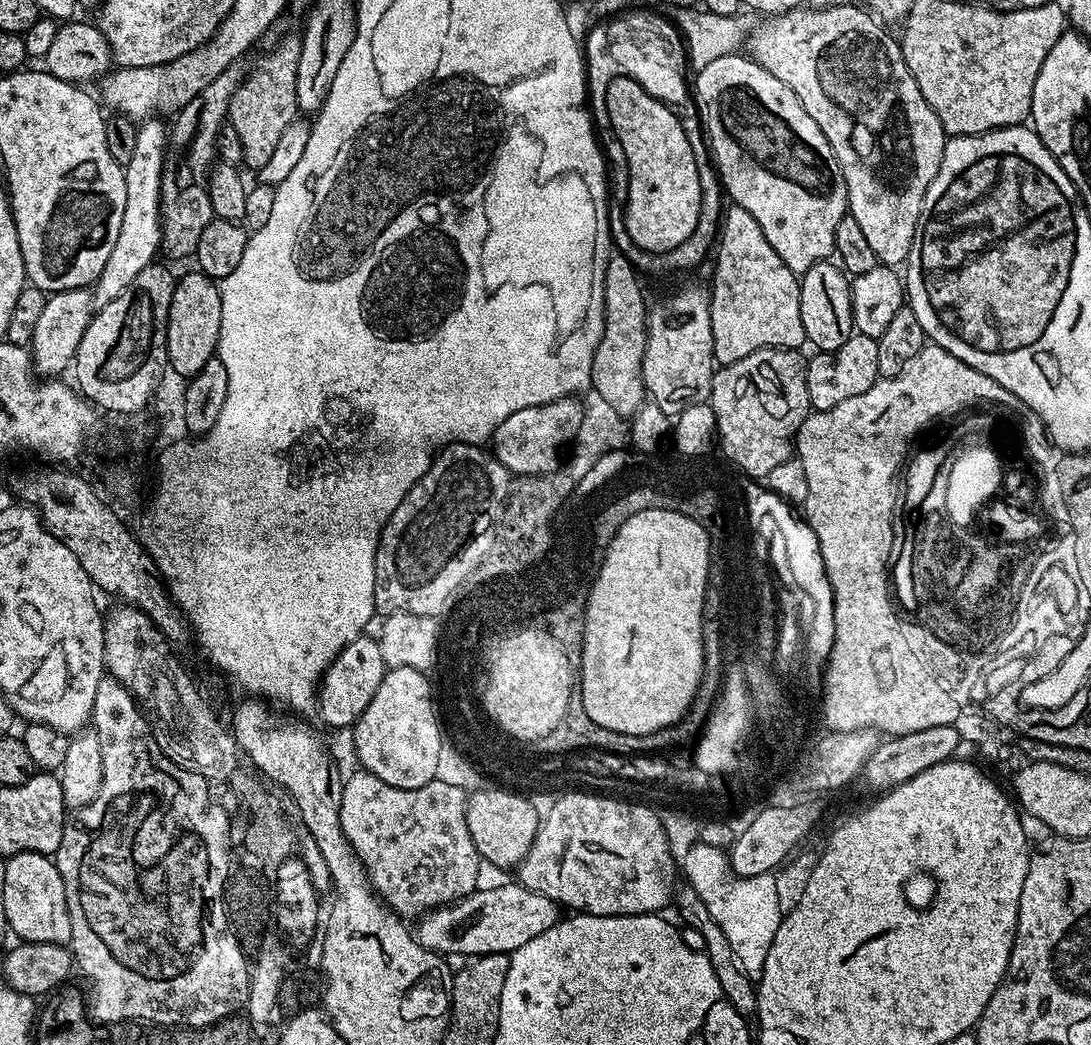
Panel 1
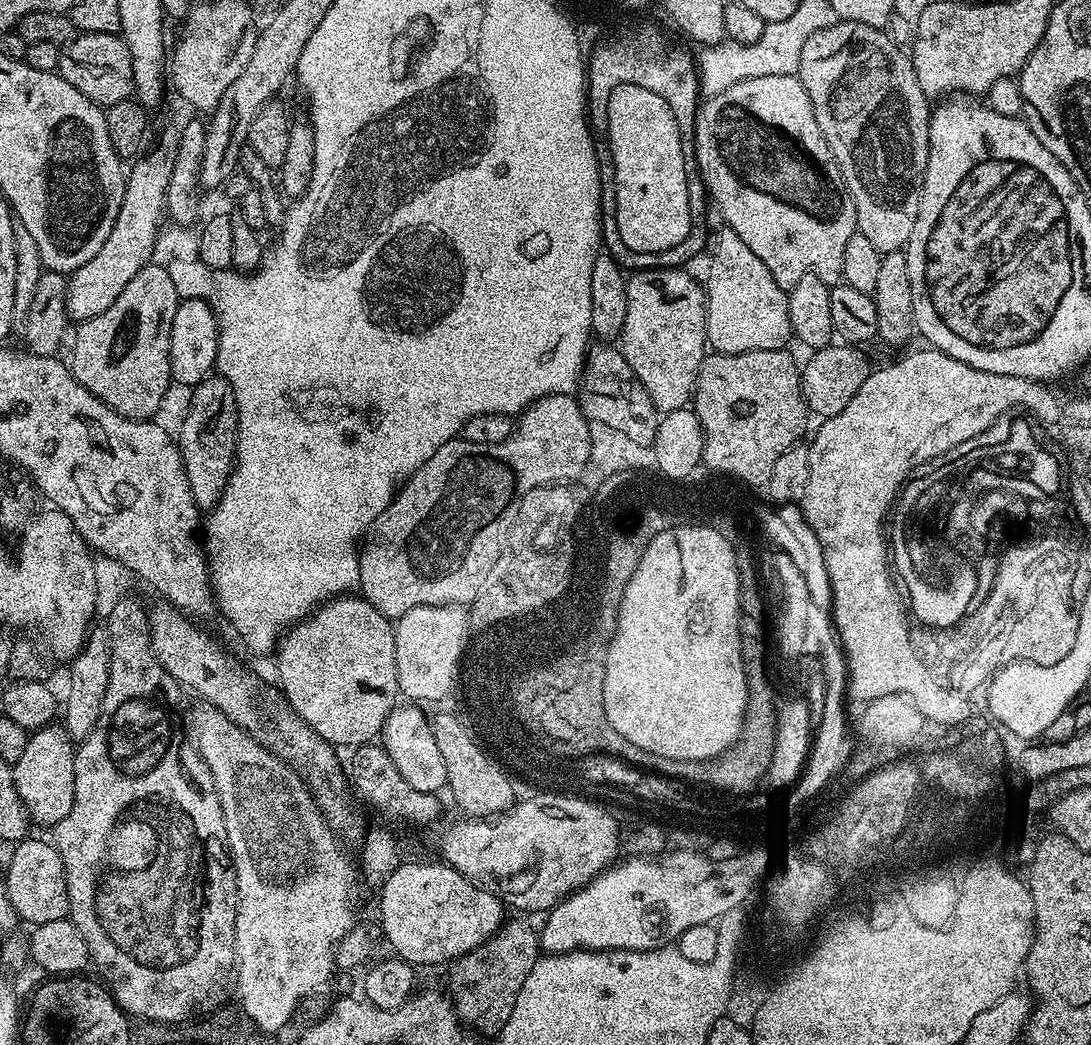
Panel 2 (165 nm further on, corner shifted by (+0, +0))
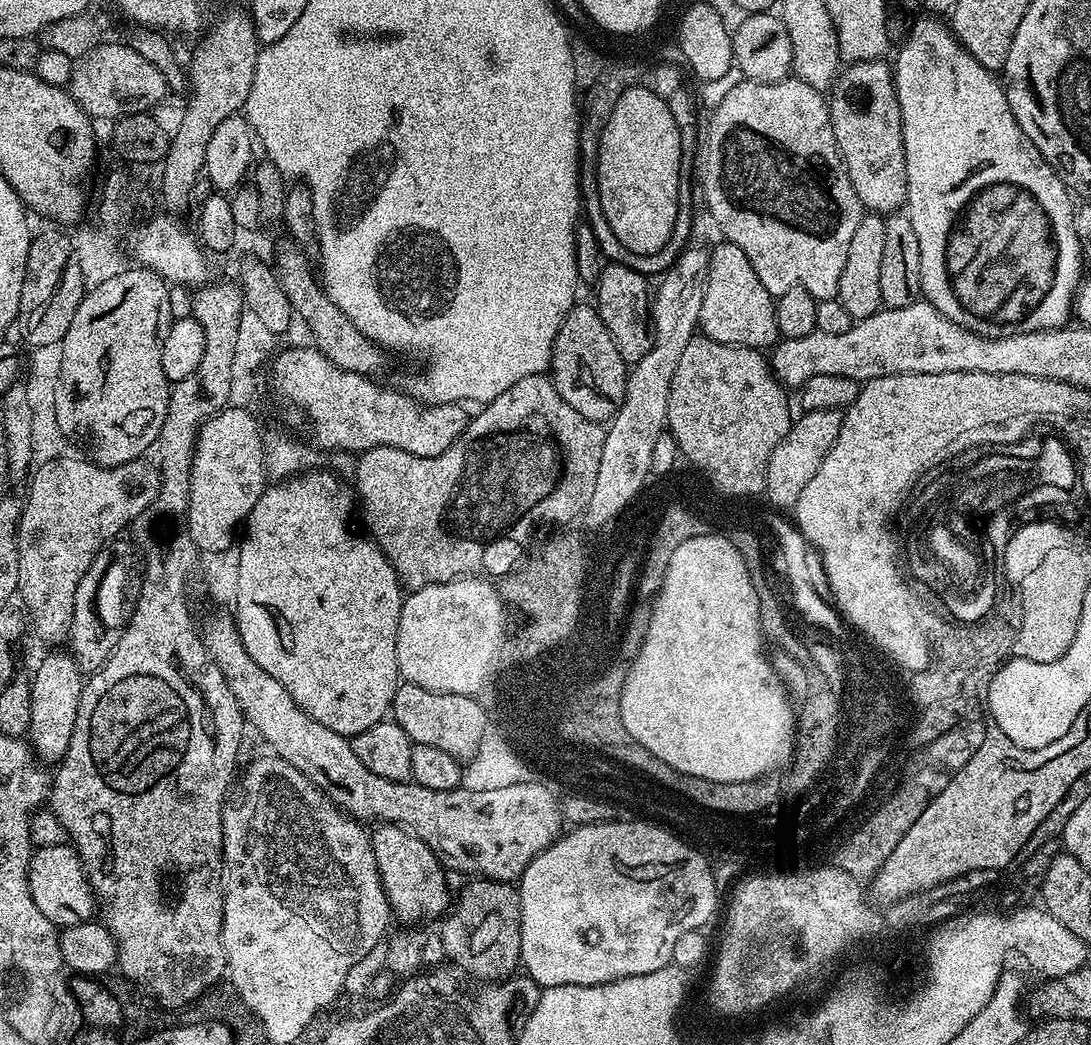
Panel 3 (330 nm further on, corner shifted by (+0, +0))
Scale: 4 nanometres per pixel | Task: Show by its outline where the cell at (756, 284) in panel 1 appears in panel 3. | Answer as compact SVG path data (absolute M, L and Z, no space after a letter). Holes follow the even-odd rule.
M720 242L716 249L713 247L709 251L708 281L702 298L700 328L709 340L738 344L742 348L764 350L777 339L776 301L766 286L762 286L758 274L754 274L750 258L746 258L738 246Z

